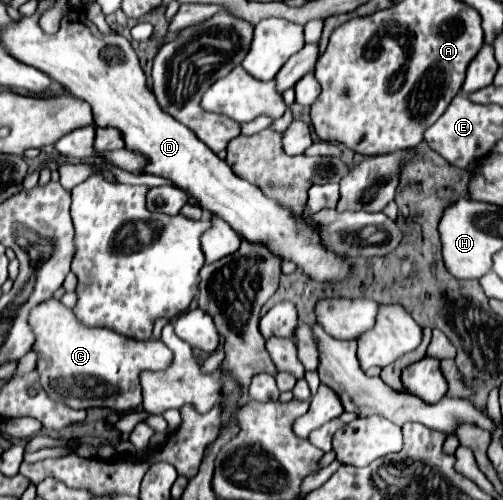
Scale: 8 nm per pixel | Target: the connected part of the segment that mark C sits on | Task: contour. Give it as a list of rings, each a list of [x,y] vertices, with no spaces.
[[[51,298],[41,302],[31,310],[29,324],[33,326],[33,332],[37,336],[33,348],[37,350],[37,370],[41,374],[41,386],[53,400],[61,400],[69,404],[71,408],[109,408],[113,412],[131,412],[141,406],[141,384],[139,376],[145,370],[165,370],[169,368],[169,362],[173,362],[173,352],[161,344],[161,340],[133,340],[123,334],[117,334],[109,328],[93,328],[87,324],[81,324],[73,316],[69,308],[65,308],[59,300]]]

